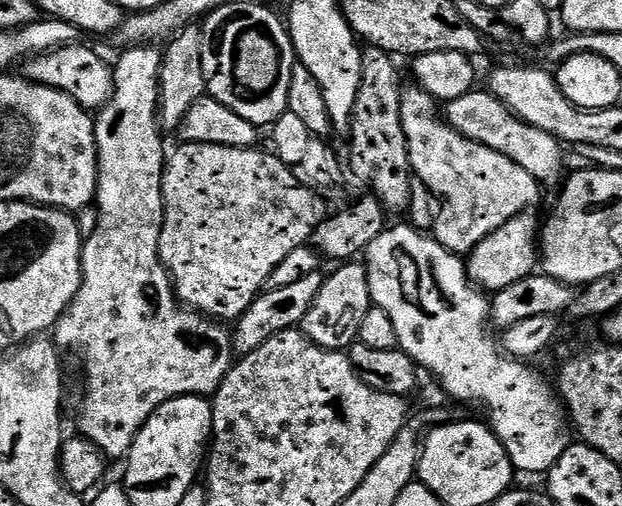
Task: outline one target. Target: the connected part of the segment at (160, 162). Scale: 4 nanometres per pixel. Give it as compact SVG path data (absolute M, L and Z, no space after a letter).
M130 46L119 58L118 64L113 65L114 89L110 95L110 101L103 108L97 109L94 116L94 133L96 134L96 150L98 151L98 195L96 207L99 210L99 226L91 237L84 240L82 245L82 285L76 294L76 298L70 303L68 309L52 329L52 339L59 349L66 347L82 348L82 360L86 363L86 393L82 396L82 409L78 412L77 431L89 438L93 444L100 446L100 450L111 461L121 461L129 453L130 444L136 438L136 434L146 425L148 418L164 402L181 396L204 396L213 397L218 388L226 381L226 375L230 373L236 360L236 353L232 347L232 332L225 323L219 322L209 316L195 312L193 308L181 303L174 291L174 285L170 279L162 259L158 253L158 243L162 233L162 223L166 213L166 203L162 197L162 175L166 169L168 159L168 147L162 141L164 129L158 118L158 99L160 98L160 66L162 65L163 49L158 46Z

